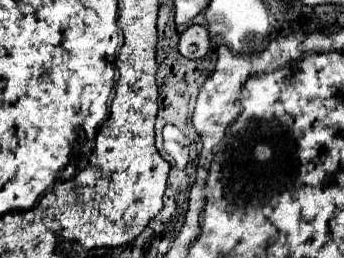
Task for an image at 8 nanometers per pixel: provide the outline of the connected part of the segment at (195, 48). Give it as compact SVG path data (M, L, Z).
M190 25L178 43L178 51L186 57L186 59L200 59L208 53L210 47L210 35L208 29L202 25Z

